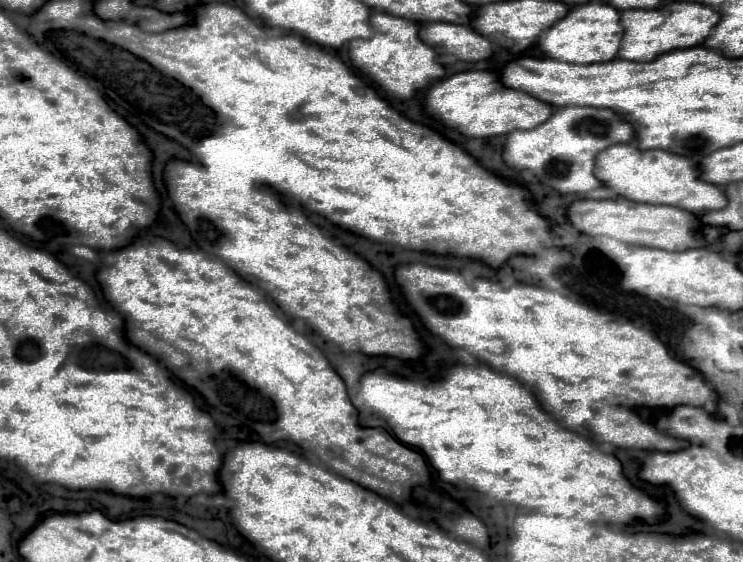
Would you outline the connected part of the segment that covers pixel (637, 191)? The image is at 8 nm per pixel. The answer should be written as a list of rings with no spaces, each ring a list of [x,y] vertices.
[[[614,144],[596,156],[594,174],[604,186],[634,202],[670,204],[688,212],[710,212],[726,206],[724,190],[716,184],[706,184],[698,176],[696,162],[666,150],[640,150],[636,144]]]

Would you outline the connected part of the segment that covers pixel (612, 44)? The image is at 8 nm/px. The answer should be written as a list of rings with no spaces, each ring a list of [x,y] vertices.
[[[588,2],[574,6],[566,18],[558,20],[552,28],[542,32],[538,44],[550,58],[572,64],[594,64],[602,60],[614,60],[618,54],[620,40],[622,40],[620,12],[610,4]]]

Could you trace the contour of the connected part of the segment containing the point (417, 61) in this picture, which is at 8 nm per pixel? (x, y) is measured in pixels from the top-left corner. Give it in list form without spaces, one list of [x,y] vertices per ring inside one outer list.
[[[374,12],[370,16],[370,26],[374,36],[370,40],[352,40],[350,42],[350,60],[352,64],[370,76],[378,86],[382,86],[390,96],[400,100],[410,100],[418,92],[426,90],[434,80],[444,76],[444,66],[436,62],[436,52],[426,48],[418,40],[418,24],[412,20],[402,20],[386,12]]]

